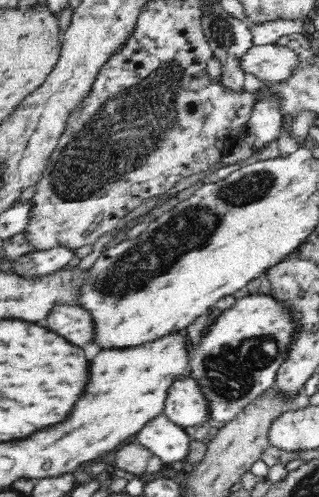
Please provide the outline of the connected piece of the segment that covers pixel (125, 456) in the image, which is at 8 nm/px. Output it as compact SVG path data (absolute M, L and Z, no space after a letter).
M129 441L123 444L114 457L116 468L132 475L149 475L158 472L163 464L161 458L140 442Z

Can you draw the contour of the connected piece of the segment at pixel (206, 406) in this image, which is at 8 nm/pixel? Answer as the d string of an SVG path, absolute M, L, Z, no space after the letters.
M180 377L169 390L163 414L181 427L202 426L211 419L211 401L196 379Z

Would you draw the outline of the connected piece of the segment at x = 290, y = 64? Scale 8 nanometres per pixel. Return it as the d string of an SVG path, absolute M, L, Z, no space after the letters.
M272 43L252 45L242 56L239 66L247 74L256 75L265 82L278 82L288 78L297 65L297 53Z

